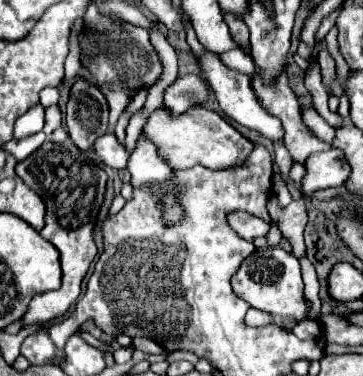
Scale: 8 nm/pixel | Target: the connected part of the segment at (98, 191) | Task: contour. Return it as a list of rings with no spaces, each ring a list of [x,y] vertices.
[[[45,140],[31,156],[27,156],[17,164],[17,176],[43,198],[47,214],[45,214],[45,226],[41,230],[41,236],[61,252],[61,268],[63,268],[61,288],[53,292],[37,294],[31,300],[29,312],[27,316],[23,316],[23,322],[27,326],[35,322],[55,320],[57,316],[65,314],[69,306],[77,300],[81,292],[81,282],[93,258],[97,256],[93,228],[97,222],[99,208],[103,204],[107,174],[91,154],[81,152],[73,142],[55,144]]]

